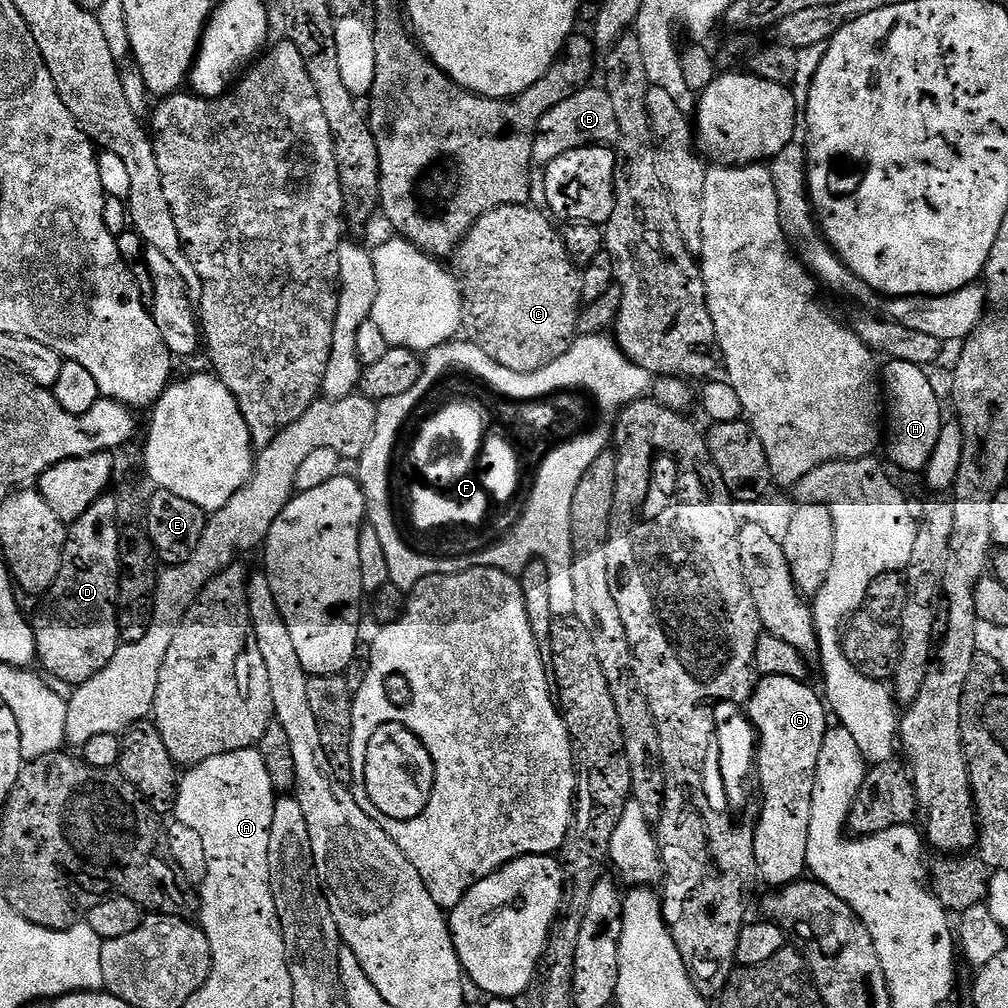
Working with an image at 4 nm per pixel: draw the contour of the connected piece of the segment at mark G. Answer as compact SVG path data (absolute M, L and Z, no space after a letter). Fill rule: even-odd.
M768 674L764 681L757 683L752 690L752 699L746 705L746 711L752 725L755 728L758 737L758 774L760 770L760 792L764 795L764 805L760 808L760 821L755 821L754 838L754 854L757 856L757 870L759 872L759 879L765 880L766 883L772 884L768 886L783 886L785 884L793 884L795 880L801 879L805 875L808 863L806 862L806 842L810 834L810 814L814 811L814 797L818 792L816 786L816 771L821 771L822 763L820 755L822 754L822 746L824 745L824 738L830 731L829 713L826 711L825 701L822 699L821 693L811 688L811 683L795 680L794 678L778 678L775 674Z

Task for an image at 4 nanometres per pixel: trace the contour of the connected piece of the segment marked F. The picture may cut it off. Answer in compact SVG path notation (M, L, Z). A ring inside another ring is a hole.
M604 334L580 336L572 343L570 350L566 350L566 354L562 354L562 358L550 362L550 366L542 366L542 370L534 370L533 372L515 372L514 370L506 370L506 366L498 366L498 362L494 362L494 358L490 358L486 354L486 350L482 350L467 338L456 338L449 343L438 346L433 352L427 353L423 357L423 361L422 374L418 378L418 382L414 382L414 387L411 390L406 390L406 394L402 394L398 398L379 401L374 434L358 461L358 467L360 467L358 479L364 491L364 496L368 500L366 520L371 527L378 530L378 539L382 542L382 551L386 553L386 566L390 566L390 582L408 594L415 588L418 581L424 580L428 576L453 576L471 568L497 568L509 574L519 574L526 570L530 561L534 559L544 560L550 570L550 610L553 617L574 616L576 614L574 610L574 578L572 577L572 503L574 502L574 490L578 490L578 482L582 482L582 474L586 474L586 470L590 470L590 462L594 462L594 458L598 458L609 447L609 433L602 431L593 435L586 434L576 439L569 439L559 445L556 455L552 456L547 465L534 464L534 462L530 462L530 456L528 456L526 438L522 438L518 434L514 422L510 422L504 416L504 408L512 408L512 398L514 396L524 398L524 408L526 408L526 406L532 404L532 398L536 396L536 392L548 392L548 388L560 388L560 384L584 384L584 388L592 388L592 392L596 392L596 396L600 396L600 404L604 404L604 408L621 408L623 410L628 405L634 404L637 400L649 395L654 384L653 373L642 370L642 366L635 364L616 345L615 339ZM430 424L478 424L476 442L474 442L474 446L468 448L468 452L464 452L464 454L470 454L470 460L474 460L474 468L460 468L460 462L456 460L454 448L450 448L450 452L446 452L446 454L450 454L450 456L446 456L446 460L450 460L450 462L440 462L440 464L436 462L434 464L434 440L438 440L440 436L450 438L454 434L440 434L440 432L436 434L434 426L430 428ZM538 466L543 467L541 475L534 472Z

